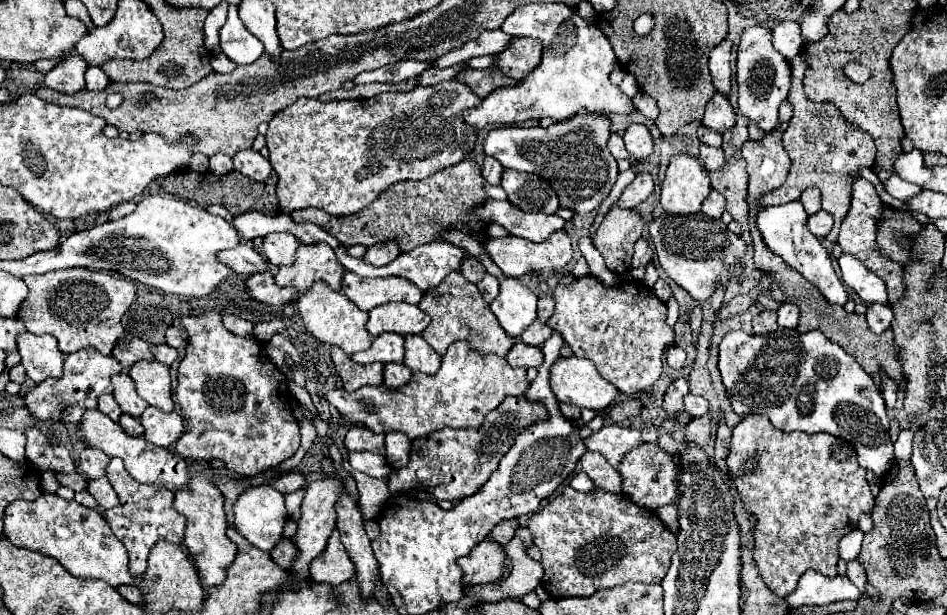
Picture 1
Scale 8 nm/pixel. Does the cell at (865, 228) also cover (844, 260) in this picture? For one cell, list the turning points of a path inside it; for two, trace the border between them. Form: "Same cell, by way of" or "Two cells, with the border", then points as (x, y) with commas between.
Two cells, with the border (843, 253), (853, 254), (868, 270), (877, 274), (884, 281), (887, 288), (888, 303)

